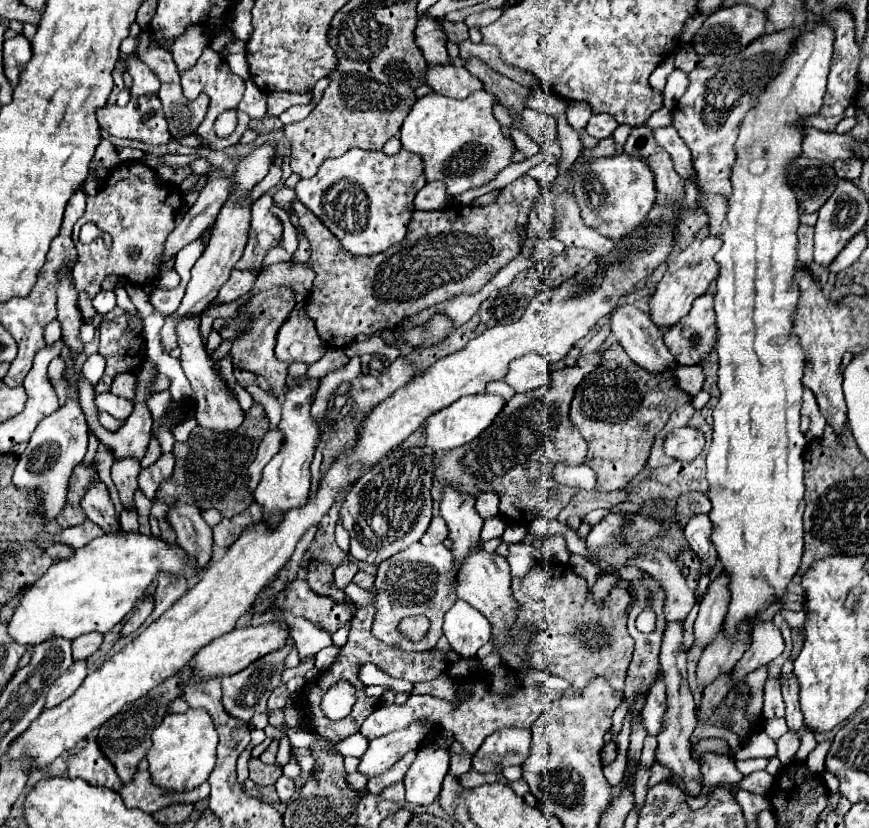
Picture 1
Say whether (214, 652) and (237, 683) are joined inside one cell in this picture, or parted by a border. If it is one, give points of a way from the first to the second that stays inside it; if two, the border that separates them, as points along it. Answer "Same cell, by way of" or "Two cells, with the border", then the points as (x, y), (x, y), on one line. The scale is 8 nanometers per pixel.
Two cells, with the border (221, 677), (237, 674), (245, 670), (256, 660), (267, 656), (269, 653), (276, 652), (276, 650), (285, 648), (285, 645), (290, 642)

